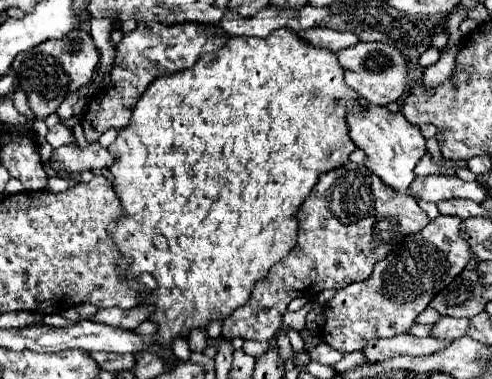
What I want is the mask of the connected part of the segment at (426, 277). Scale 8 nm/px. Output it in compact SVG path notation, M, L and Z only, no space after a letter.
M439 215L425 229L403 239L403 243L391 249L383 261L375 263L369 279L335 291L323 309L323 341L345 355L363 349L369 339L407 333L417 315L465 269L471 257L469 245L459 237L459 225L459 217Z

